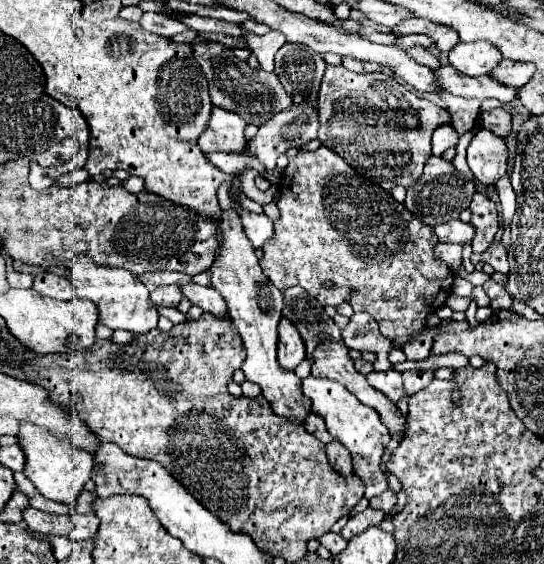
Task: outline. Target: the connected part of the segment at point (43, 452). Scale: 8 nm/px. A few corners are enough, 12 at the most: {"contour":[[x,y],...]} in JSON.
{"contour":[[20,424],[24,474],[74,504],[94,456],[46,428]]}

